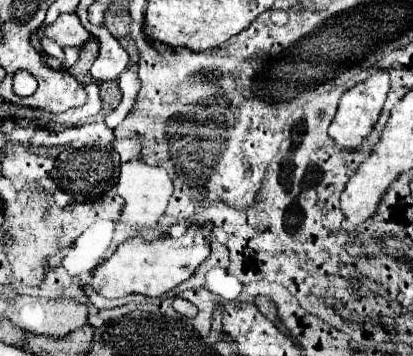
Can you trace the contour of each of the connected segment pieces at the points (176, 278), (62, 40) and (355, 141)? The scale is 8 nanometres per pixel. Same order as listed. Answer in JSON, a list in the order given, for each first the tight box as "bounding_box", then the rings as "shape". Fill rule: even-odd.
[{"bounding_box":[92,223,212,297],"shape":[[[212,223],[192,225],[182,237],[160,237],[152,243],[146,243],[140,237],[132,237],[122,243],[112,257],[108,257],[102,265],[96,267],[92,275],[92,289],[102,297],[124,297],[130,293],[160,297],[172,291],[176,285],[186,281],[194,269],[210,255],[210,231]]]},{"bounding_box":[38,13,90,48],"shape":[[[63,13],[54,25],[38,31],[38,37],[44,37],[44,35],[56,41],[61,47],[66,48],[82,43],[90,37],[90,32],[84,28],[75,13]]]},{"bounding_box":[328,71,390,151],"shape":[[[374,71],[364,83],[344,91],[342,99],[340,99],[340,105],[338,105],[338,111],[336,111],[336,117],[328,129],[328,135],[334,139],[336,147],[342,149],[342,151],[356,151],[360,149],[362,141],[370,135],[370,131],[374,129],[378,117],[380,117],[380,111],[384,107],[384,101],[386,101],[386,93],[390,89],[390,83],[388,83],[388,75],[386,71]]]}]

